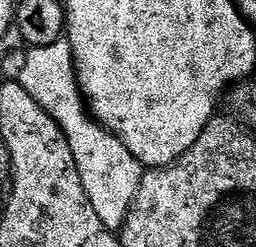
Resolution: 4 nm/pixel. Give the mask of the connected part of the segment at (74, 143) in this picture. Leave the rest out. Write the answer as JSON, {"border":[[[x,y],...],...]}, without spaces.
{"border":[[[69,40],[39,45],[29,52],[20,74],[24,91],[28,91],[28,95],[66,136],[66,142],[74,156],[76,171],[80,175],[80,183],[100,223],[104,223],[108,230],[121,230],[142,182],[144,166],[134,158],[132,151],[128,151],[128,147],[124,147],[124,143],[120,143],[115,133],[103,129],[88,112],[87,102],[78,87],[78,73],[74,70],[74,53],[70,50]]]}

